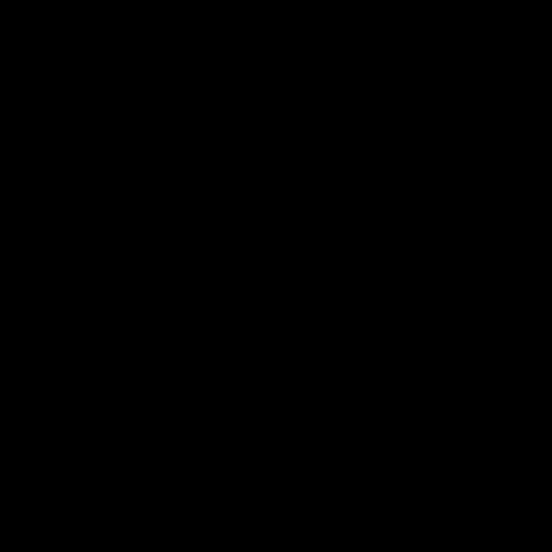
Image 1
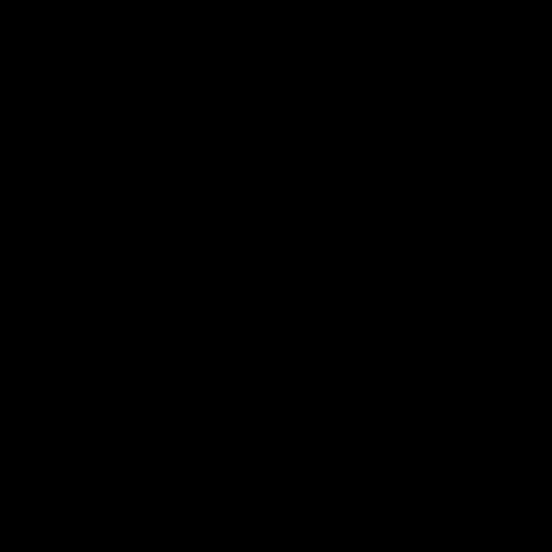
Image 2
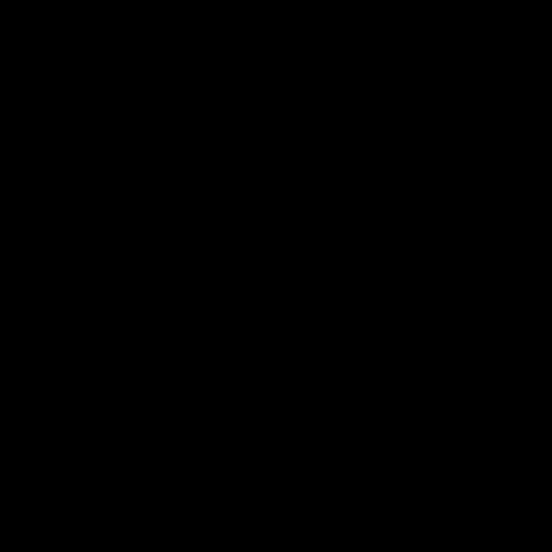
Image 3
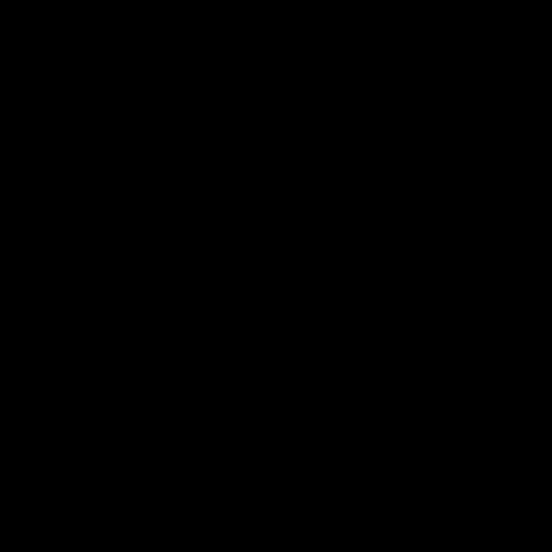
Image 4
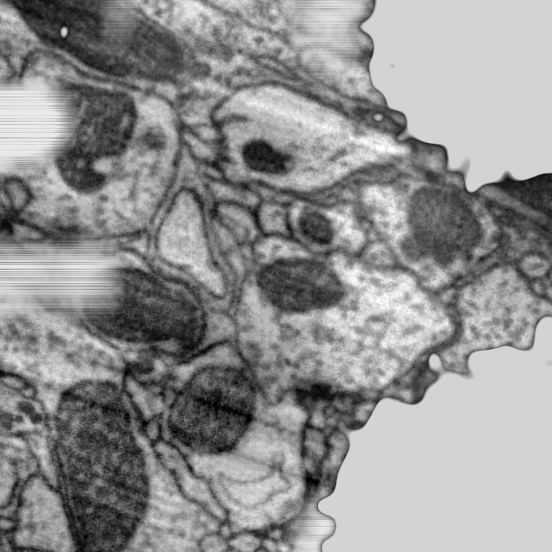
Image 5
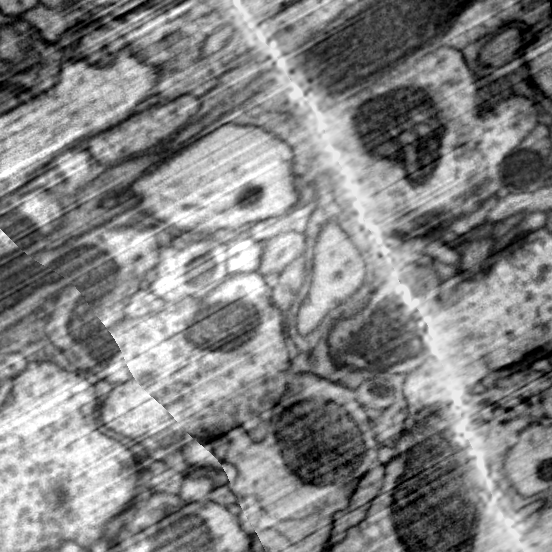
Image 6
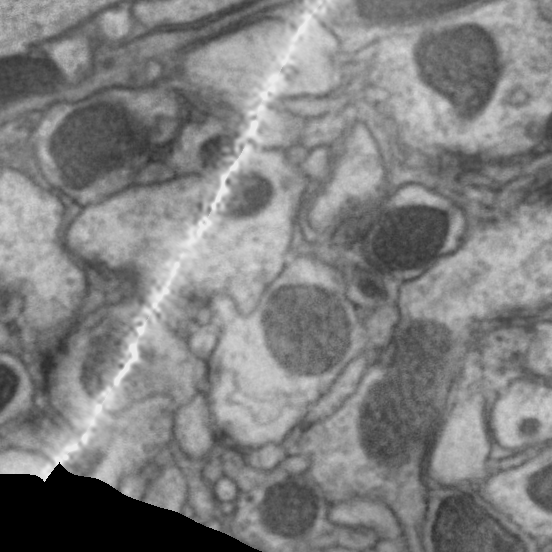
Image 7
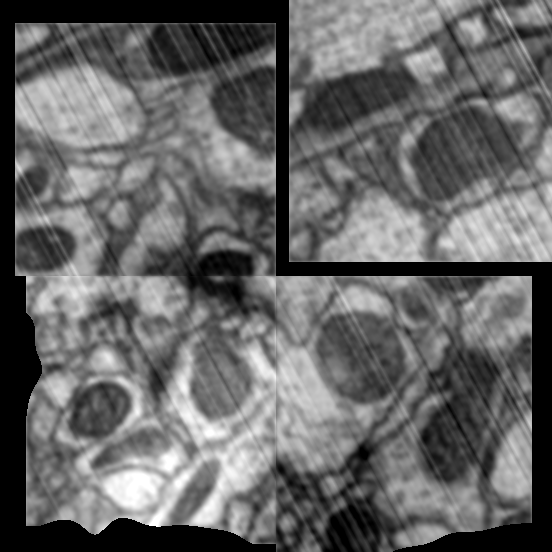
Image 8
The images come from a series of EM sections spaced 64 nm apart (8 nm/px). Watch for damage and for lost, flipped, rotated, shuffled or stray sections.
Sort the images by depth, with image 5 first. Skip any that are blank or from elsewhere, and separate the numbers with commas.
5, 6, 7, 8

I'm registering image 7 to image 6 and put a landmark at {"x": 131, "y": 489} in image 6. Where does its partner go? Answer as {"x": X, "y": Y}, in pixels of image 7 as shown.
{"x": 78, "y": 314}

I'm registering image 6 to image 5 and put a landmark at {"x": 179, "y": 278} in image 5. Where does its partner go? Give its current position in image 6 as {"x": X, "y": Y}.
{"x": 338, "y": 310}

